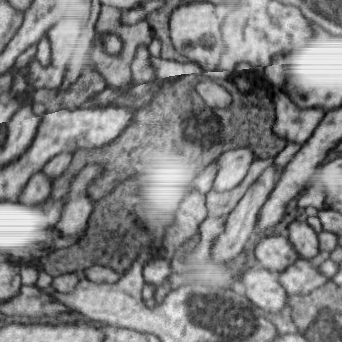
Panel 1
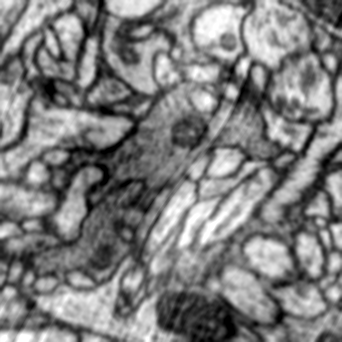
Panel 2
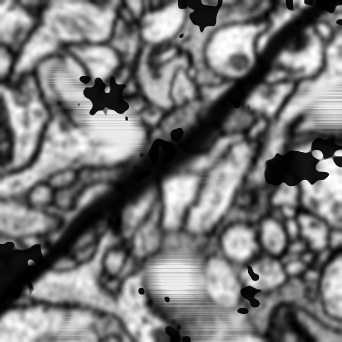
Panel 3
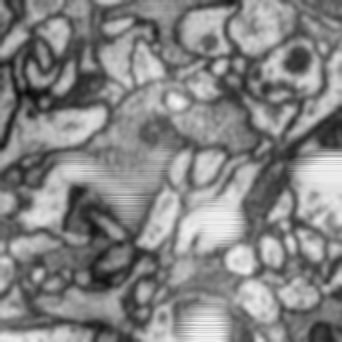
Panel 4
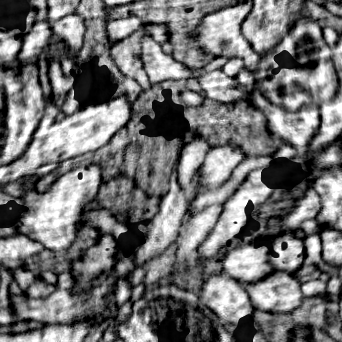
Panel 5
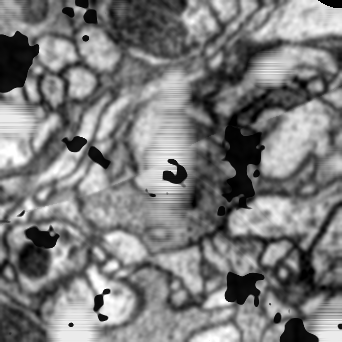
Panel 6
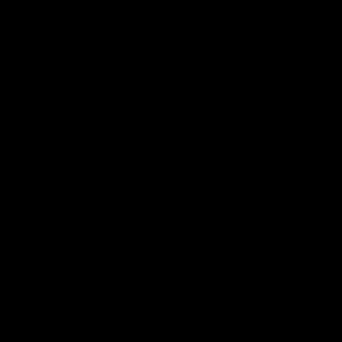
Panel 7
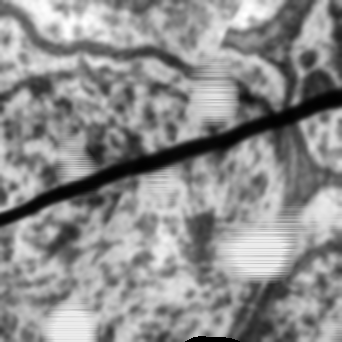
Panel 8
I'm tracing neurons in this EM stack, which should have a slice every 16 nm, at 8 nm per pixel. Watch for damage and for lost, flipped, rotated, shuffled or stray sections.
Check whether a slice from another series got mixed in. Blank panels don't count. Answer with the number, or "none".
8

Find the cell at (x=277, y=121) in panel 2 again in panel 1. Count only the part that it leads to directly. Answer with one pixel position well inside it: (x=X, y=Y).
(x=293, y=125)

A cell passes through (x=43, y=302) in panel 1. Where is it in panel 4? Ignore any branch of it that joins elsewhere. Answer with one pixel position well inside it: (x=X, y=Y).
(x=12, y=307)

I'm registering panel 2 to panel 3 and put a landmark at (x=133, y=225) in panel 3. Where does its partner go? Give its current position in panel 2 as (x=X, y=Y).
(x=153, y=250)

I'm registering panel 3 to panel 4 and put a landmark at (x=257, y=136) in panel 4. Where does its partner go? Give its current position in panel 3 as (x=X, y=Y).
(x=252, y=115)

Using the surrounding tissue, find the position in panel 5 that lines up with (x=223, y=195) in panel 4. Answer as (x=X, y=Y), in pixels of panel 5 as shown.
(x=233, y=199)

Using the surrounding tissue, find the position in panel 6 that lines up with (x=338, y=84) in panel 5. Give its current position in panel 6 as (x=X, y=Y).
(x=6, y=234)

